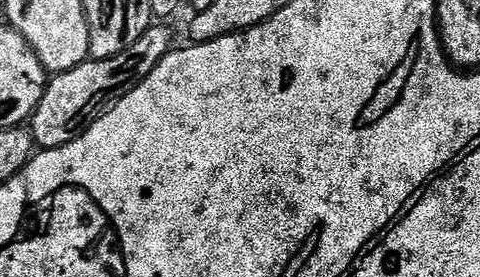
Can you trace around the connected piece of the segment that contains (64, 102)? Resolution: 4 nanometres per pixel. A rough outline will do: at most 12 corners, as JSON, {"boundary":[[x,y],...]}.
{"boundary":[[151,25],[124,53],[47,82],[28,120],[62,147],[136,89],[175,46]]}

